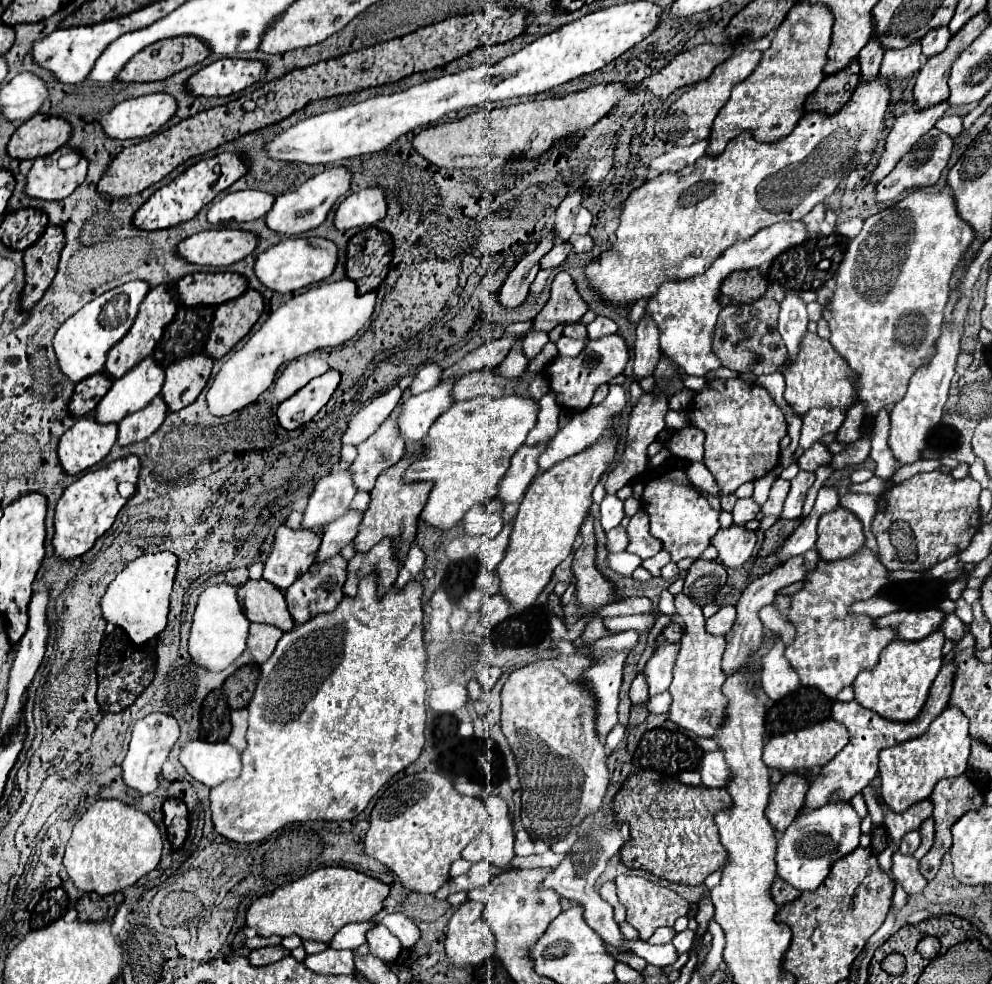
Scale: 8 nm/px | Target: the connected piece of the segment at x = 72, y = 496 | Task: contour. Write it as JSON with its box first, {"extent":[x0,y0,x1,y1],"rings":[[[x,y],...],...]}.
{"extent":[52,457,140,561],"rings":[[[124,457],[124,459],[110,463],[106,469],[96,469],[96,471],[84,473],[78,481],[74,481],[64,491],[64,495],[60,497],[60,501],[56,505],[56,513],[54,513],[52,547],[54,547],[54,555],[58,559],[68,561],[78,555],[84,555],[94,545],[94,541],[110,529],[118,511],[126,503],[126,499],[120,497],[120,493],[118,493],[118,483],[122,483],[122,481],[138,483],[138,471],[140,471],[138,457]]]}

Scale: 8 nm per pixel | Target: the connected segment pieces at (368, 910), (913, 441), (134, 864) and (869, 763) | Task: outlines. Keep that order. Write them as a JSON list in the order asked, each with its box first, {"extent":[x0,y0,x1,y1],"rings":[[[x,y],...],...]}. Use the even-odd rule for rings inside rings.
[{"extent":[246,867,388,943],"rings":[[[322,867],[316,869],[314,873],[276,889],[270,895],[262,895],[256,901],[252,901],[248,905],[246,911],[246,927],[252,927],[258,931],[258,935],[262,937],[270,937],[270,935],[280,935],[280,937],[288,937],[288,935],[298,935],[300,939],[314,939],[314,941],[322,941],[322,943],[330,943],[332,937],[336,935],[336,931],[340,927],[344,927],[346,923],[356,923],[356,921],[372,921],[372,917],[382,911],[382,901],[388,897],[388,887],[356,869],[348,869],[348,867]]]},{"extent":[888,297,970,471],"rings":[[[968,297],[958,299],[950,319],[942,327],[942,337],[936,343],[936,355],[930,359],[930,363],[926,367],[918,369],[916,375],[912,375],[910,387],[908,387],[904,399],[898,401],[892,409],[892,413],[890,413],[890,419],[892,419],[890,427],[892,429],[890,429],[888,445],[890,445],[890,451],[896,459],[896,463],[898,463],[896,471],[904,465],[910,465],[910,463],[916,463],[916,461],[922,459],[922,451],[926,449],[926,437],[940,423],[942,407],[948,399],[950,381],[952,381],[954,369],[956,369],[956,357],[958,357],[958,351],[960,351],[962,325],[964,325],[964,317],[968,313],[968,305],[970,305]]]},{"extent":[64,799,160,921],"rings":[[[116,799],[96,801],[74,825],[64,853],[64,867],[68,877],[76,889],[84,891],[76,903],[78,921],[110,921],[124,899],[118,891],[134,885],[140,877],[150,873],[158,865],[160,855],[160,831],[146,813],[140,813]]]},{"extent":[804,661,956,811],"rings":[[[950,661],[946,663],[932,689],[930,689],[930,697],[920,713],[920,717],[916,721],[910,721],[910,723],[894,723],[894,721],[888,721],[888,719],[882,719],[878,715],[874,715],[872,711],[864,709],[862,705],[858,705],[856,701],[850,701],[850,703],[838,703],[834,701],[834,707],[832,707],[832,717],[842,723],[848,733],[850,733],[850,743],[830,761],[822,767],[822,773],[818,775],[818,779],[814,781],[814,785],[810,787],[808,795],[806,795],[806,803],[804,803],[804,809],[812,811],[812,809],[818,809],[818,807],[824,807],[830,797],[836,797],[838,801],[846,801],[850,803],[850,799],[862,791],[862,787],[866,787],[866,783],[870,783],[878,773],[878,753],[886,747],[894,747],[894,745],[900,745],[904,741],[910,741],[910,739],[916,739],[920,737],[922,733],[928,731],[932,719],[942,713],[942,709],[948,705],[948,699],[950,699],[950,687],[952,687],[952,675],[954,675],[954,669],[956,665]]]}]

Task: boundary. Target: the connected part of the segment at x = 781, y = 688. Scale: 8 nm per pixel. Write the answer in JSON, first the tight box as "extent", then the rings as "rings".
{"extent":[762,639,800,701],"rings":[[[778,639],[764,655],[762,687],[772,701],[780,701],[788,693],[794,693],[798,685],[800,685],[798,675],[794,675],[794,669],[786,663],[784,643]]]}

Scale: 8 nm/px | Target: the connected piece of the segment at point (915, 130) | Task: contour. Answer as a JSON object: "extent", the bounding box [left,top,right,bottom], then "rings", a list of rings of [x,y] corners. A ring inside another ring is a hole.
{"extent":[868,103,948,183],"rings":[[[944,103],[942,107],[930,107],[930,111],[910,111],[906,115],[900,115],[886,137],[884,153],[880,155],[876,169],[870,173],[868,183],[882,181],[894,169],[898,159],[906,155],[906,151],[910,151],[910,147],[934,127],[934,123],[944,115],[946,109],[948,103]]]}

